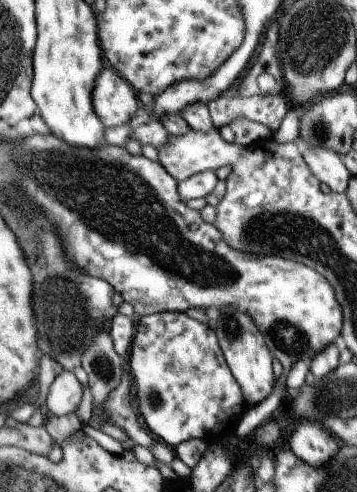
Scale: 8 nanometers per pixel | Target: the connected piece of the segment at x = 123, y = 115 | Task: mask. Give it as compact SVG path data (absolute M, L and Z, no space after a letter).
M106 65L97 76L92 93L97 115L106 128L127 124L141 109L136 88L113 67Z

